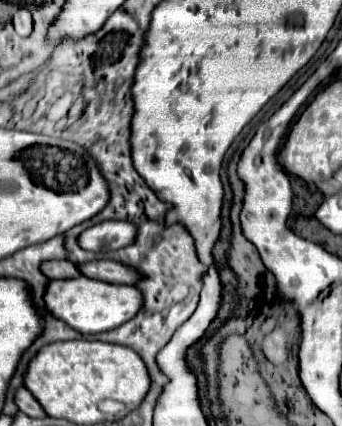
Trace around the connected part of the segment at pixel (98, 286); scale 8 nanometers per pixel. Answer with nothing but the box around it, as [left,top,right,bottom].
[43,275,145,335]

